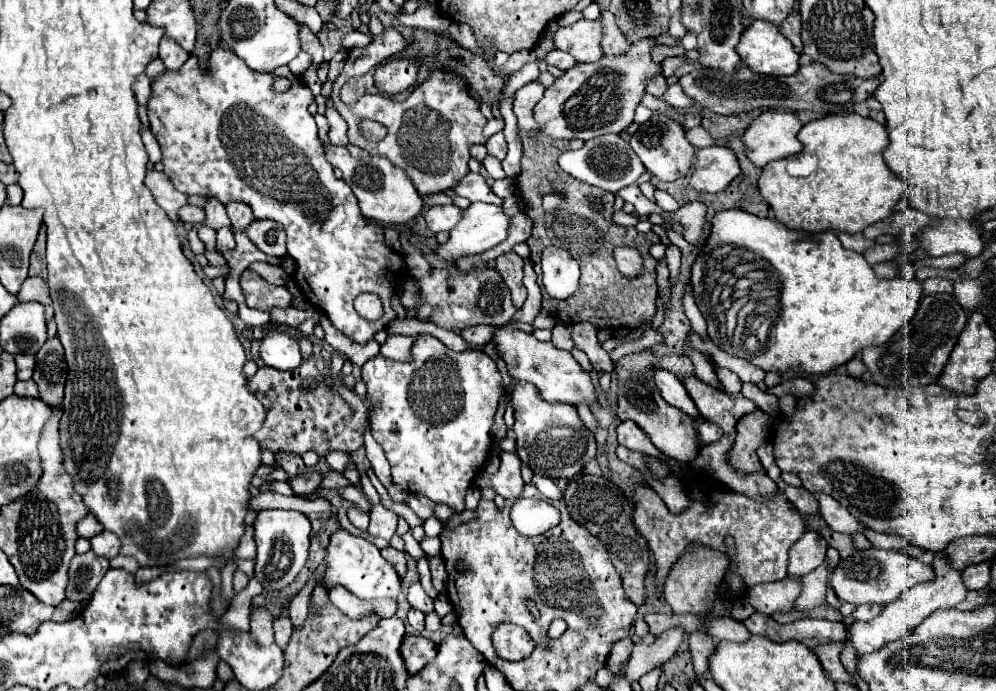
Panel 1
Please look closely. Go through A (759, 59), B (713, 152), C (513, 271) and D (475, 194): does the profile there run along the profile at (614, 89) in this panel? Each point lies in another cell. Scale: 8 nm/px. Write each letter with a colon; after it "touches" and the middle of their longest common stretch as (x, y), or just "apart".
A: apart
B: apart
C: apart
D: apart

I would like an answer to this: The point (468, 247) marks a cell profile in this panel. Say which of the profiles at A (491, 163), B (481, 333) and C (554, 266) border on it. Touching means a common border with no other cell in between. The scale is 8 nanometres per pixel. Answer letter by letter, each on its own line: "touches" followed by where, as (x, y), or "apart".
A: apart
B: apart
C: apart

